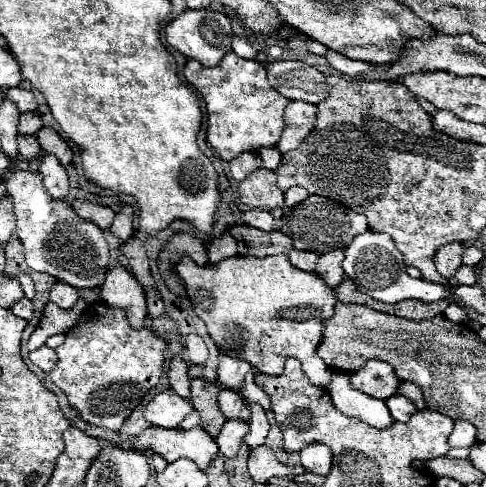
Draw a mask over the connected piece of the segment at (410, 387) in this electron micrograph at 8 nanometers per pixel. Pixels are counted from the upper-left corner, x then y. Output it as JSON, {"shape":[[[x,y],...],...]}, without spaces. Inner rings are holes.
{"shape":[[[403,381],[402,388],[398,390],[398,394],[402,394],[402,396],[410,398],[418,410],[426,410],[426,404],[424,404],[424,398],[422,398],[422,390],[420,390],[416,384]]]}

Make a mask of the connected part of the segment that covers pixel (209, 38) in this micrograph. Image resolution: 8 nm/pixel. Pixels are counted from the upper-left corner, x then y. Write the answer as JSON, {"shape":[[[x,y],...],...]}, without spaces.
{"shape":[[[200,8],[200,10],[186,10],[180,16],[176,16],[166,26],[166,42],[182,52],[186,58],[196,58],[204,66],[216,66],[226,52],[230,52],[232,42],[232,26],[230,20],[212,8]]]}

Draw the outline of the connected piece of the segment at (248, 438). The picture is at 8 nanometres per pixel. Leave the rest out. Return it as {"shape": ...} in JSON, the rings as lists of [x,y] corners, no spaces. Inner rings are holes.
{"shape":[[[250,404],[250,430],[248,434],[244,436],[244,442],[250,446],[250,448],[258,448],[266,442],[266,436],[268,436],[268,418],[266,418],[266,412],[262,410],[262,406],[258,404]]]}

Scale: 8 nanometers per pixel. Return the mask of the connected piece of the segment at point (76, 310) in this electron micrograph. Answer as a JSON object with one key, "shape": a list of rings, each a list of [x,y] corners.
{"shape":[[[82,296],[68,310],[60,308],[54,302],[48,302],[36,330],[32,332],[32,336],[28,340],[28,350],[40,348],[54,334],[66,334],[74,324],[78,324],[78,320],[82,318],[82,312],[86,310],[86,306],[88,304],[86,304],[86,300]]]}

